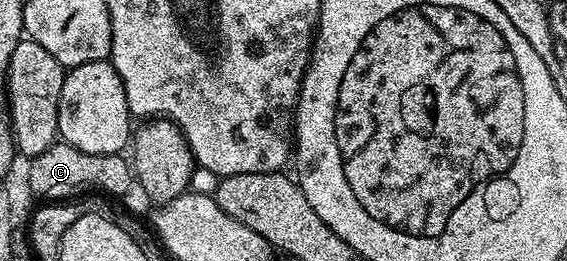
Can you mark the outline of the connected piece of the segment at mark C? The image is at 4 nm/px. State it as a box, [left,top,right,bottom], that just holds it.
[29,143,136,203]

